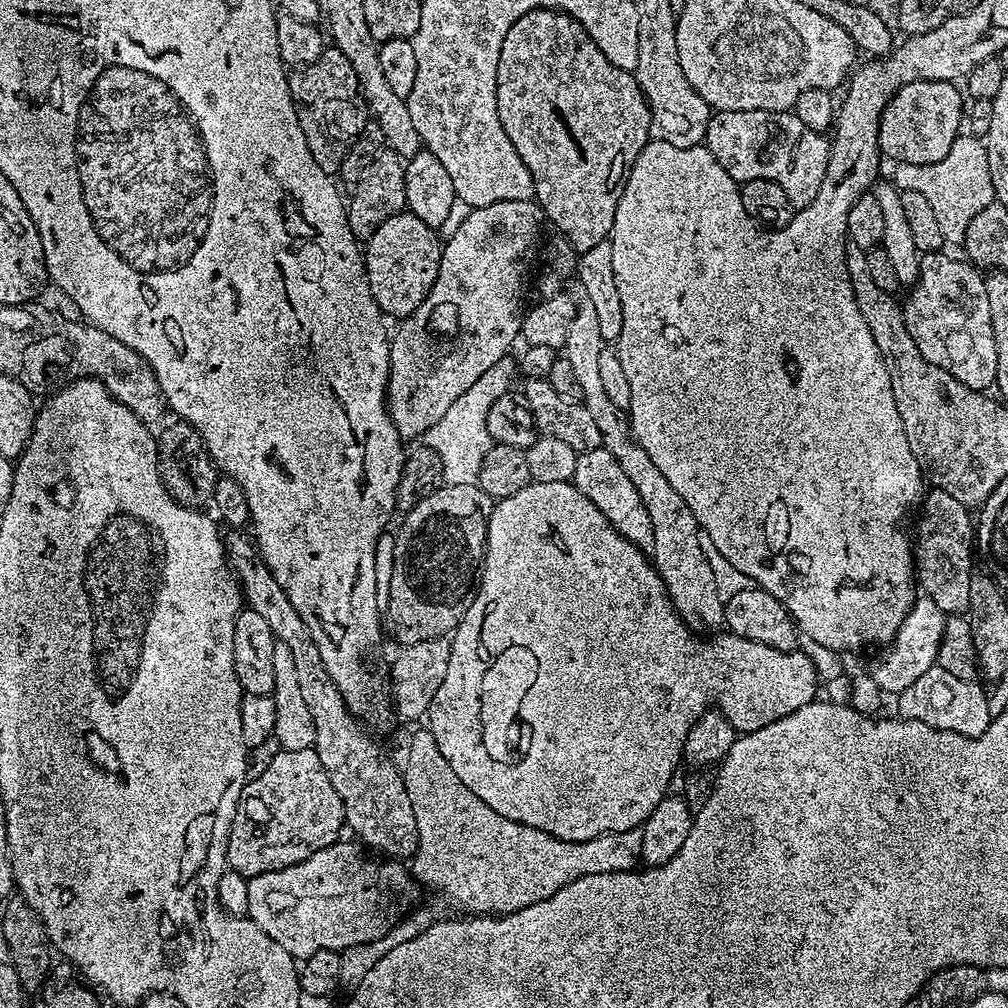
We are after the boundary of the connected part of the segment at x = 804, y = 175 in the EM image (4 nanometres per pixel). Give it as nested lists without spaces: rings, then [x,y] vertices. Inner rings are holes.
[[[770,110],[713,111],[708,119],[703,147],[714,154],[716,161],[737,182],[766,178],[782,186],[793,209],[810,206],[822,190],[822,178],[826,178],[826,162],[830,140],[823,132],[802,126],[795,111],[771,112]]]

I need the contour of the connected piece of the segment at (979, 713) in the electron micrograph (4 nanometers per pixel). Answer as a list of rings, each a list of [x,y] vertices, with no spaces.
[[[939,666],[926,670],[911,686],[906,686],[896,697],[900,707],[899,715],[905,720],[926,722],[940,730],[950,730],[963,736],[981,736],[993,718],[992,707],[988,704],[989,693],[985,685],[976,680],[963,680],[942,670]]]

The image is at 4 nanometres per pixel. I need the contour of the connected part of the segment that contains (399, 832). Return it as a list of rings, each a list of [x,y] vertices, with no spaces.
[[[228,528],[223,533],[224,556],[240,586],[243,603],[254,610],[254,614],[262,614],[273,636],[279,643],[290,646],[290,654],[294,654],[302,699],[310,709],[310,718],[314,718],[314,747],[318,762],[322,762],[326,778],[330,778],[334,790],[338,790],[338,798],[342,798],[345,825],[350,832],[352,828],[351,835],[361,845],[369,849],[377,848],[384,852],[380,854],[385,857],[411,857],[416,851],[418,826],[414,820],[414,806],[410,806],[410,794],[406,794],[406,782],[401,769],[392,765],[391,758],[368,733],[371,731],[352,715],[338,686],[334,686],[334,678],[330,678],[330,674],[326,674],[326,666],[322,666],[322,654],[318,654],[310,626],[306,626],[306,622],[302,622],[302,614],[290,606],[286,590],[278,586],[278,578],[274,578],[274,574],[264,564],[255,543],[247,535],[244,537],[244,534],[238,528]]]

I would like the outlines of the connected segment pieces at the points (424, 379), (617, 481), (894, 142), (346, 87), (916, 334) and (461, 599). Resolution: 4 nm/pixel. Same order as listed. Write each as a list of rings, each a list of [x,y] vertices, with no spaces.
[[[535,199],[503,200],[471,209],[466,222],[462,222],[462,226],[447,237],[440,254],[438,278],[434,278],[430,294],[422,306],[414,310],[414,314],[399,321],[400,329],[390,336],[392,349],[386,399],[388,413],[400,431],[401,441],[412,442],[423,437],[430,426],[446,414],[455,399],[466,394],[466,390],[470,390],[470,386],[474,386],[474,382],[478,382],[478,378],[482,378],[494,362],[505,359],[511,353],[508,351],[521,335],[526,311],[524,283],[528,280],[528,271],[531,268],[533,271],[542,244],[540,220],[542,224],[542,213]]]
[[[598,447],[594,450],[586,450],[576,457],[574,474],[571,483],[575,484],[578,491],[586,494],[602,514],[618,529],[627,540],[631,540],[642,549],[650,550],[654,546],[654,526],[650,522],[650,514],[646,512],[646,506],[642,502],[642,494],[630,482],[618,458],[610,454],[610,450]]]
[[[935,78],[915,80],[902,86],[902,90],[898,90],[882,110],[878,126],[878,142],[881,153],[887,159],[889,156],[892,162],[901,164],[933,164],[946,158],[946,154],[950,154],[950,146],[954,146],[956,137],[961,135],[962,121],[966,116],[965,97],[962,92],[962,97],[960,97],[960,92],[956,88],[959,87],[951,80],[937,80]]]
[[[335,46],[325,47],[317,60],[288,72],[288,89],[298,114],[298,126],[302,126],[302,134],[306,134],[306,146],[310,146],[314,162],[318,162],[328,176],[335,177],[342,158],[346,158],[350,146],[354,146],[370,120],[368,104],[360,92],[358,74],[354,74],[350,58]]]
[[[947,251],[926,252],[920,258],[920,273],[915,284],[911,285],[908,301],[903,301],[904,321],[906,322],[906,330],[910,330],[910,338],[914,338],[914,346],[918,346],[918,350],[922,354],[922,358],[926,362],[930,362],[934,366],[938,366],[942,370],[946,370],[946,374],[950,374],[954,378],[958,378],[958,382],[962,382],[966,387],[973,388],[975,392],[984,392],[991,389],[995,385],[995,371],[997,369],[997,351],[994,348],[993,327],[991,326],[991,316],[989,309],[989,299],[986,298],[986,286],[984,285],[984,276],[967,259],[959,258],[955,260],[952,256],[947,256]]]
[[[478,483],[466,486],[444,484],[430,498],[422,498],[418,506],[403,513],[404,521],[396,532],[396,545],[392,548],[392,573],[388,576],[386,596],[386,628],[392,631],[397,645],[426,642],[426,638],[448,636],[470,610],[484,581],[484,555],[488,549],[488,523],[494,499]]]

